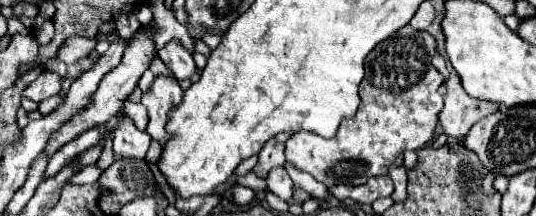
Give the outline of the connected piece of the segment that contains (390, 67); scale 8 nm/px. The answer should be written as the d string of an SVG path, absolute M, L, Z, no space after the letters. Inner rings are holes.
M405 25L397 35L379 43L369 57L365 59L365 77L359 85L361 105L355 119L341 123L337 135L333 139L323 139L315 133L295 133L285 143L285 157L293 163L299 171L311 173L317 181L325 183L327 187L337 185L363 185L367 179L375 175L387 175L391 165L403 165L405 151L419 151L433 139L433 131L437 125L437 115L443 109L443 99L437 93L445 77L431 65L435 55L435 39L425 31L413 31Z

